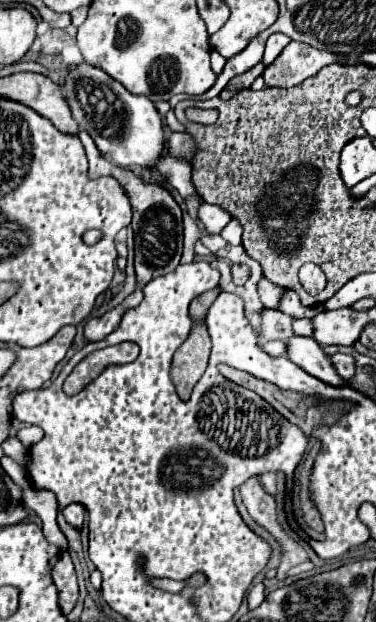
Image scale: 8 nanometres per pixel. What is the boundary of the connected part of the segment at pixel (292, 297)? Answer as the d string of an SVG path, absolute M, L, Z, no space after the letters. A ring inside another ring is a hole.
M287 289L287 291L283 293L281 301L279 301L279 309L281 309L283 313L291 315L291 317L307 317L307 319L311 319L317 311L321 313L325 307L323 307L323 305L319 305L319 307L305 307L305 305L299 303L297 293L291 291L291 289Z

